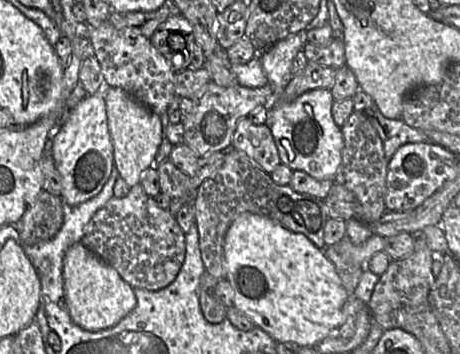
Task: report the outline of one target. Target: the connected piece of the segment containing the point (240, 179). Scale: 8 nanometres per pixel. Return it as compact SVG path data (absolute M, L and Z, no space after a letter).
M242 151L225 152L223 165L200 185L193 202L201 258L210 275L218 280L226 279L225 236L232 222L243 213L267 217L291 232L305 235L320 249L326 246L324 228L330 217L322 199L300 194L290 185L276 184L270 174Z

